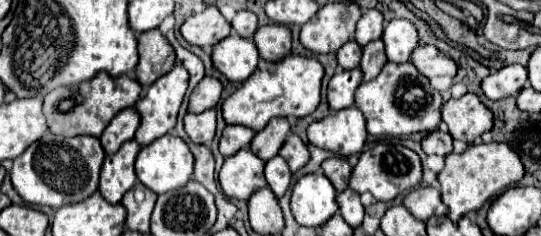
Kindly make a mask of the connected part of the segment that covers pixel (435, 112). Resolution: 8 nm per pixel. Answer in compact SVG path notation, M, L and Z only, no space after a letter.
M386 62L386 66L380 70L380 74L370 80L362 82L356 90L356 108L364 114L366 118L366 130L372 136L406 136L414 132L430 132L438 128L440 122L440 106L442 106L442 96L438 90L434 90L428 82L426 76L422 76L410 62L406 64L394 64Z

